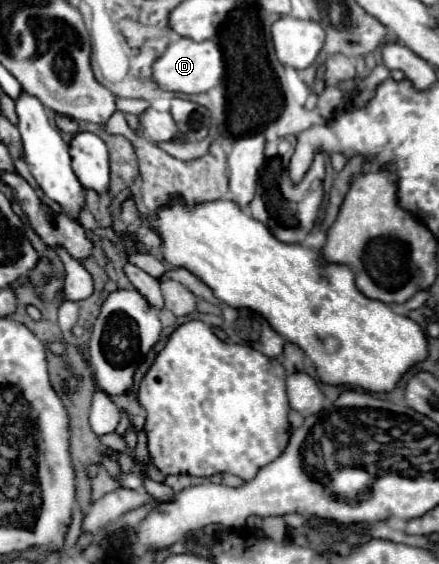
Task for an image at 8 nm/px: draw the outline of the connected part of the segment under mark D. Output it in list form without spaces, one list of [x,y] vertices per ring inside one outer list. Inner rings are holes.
[[[180,37],[168,45],[164,55],[152,67],[152,79],[166,91],[178,93],[204,93],[212,87],[220,85],[224,79],[224,59],[217,39],[206,41],[192,41],[188,37]]]

